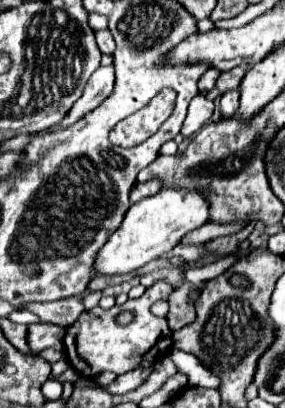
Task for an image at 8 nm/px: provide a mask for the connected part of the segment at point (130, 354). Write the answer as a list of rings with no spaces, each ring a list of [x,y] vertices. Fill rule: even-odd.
[[[155,281],[139,299],[129,299],[123,305],[114,305],[111,309],[93,307],[89,311],[83,311],[81,317],[73,325],[69,325],[65,333],[65,351],[71,365],[79,373],[89,377],[97,377],[103,371],[113,371],[121,375],[135,369],[141,361],[149,357],[163,357],[171,349],[171,329],[167,325],[167,319],[155,317],[149,307],[159,299],[169,299],[173,289],[175,287],[167,281]],[[121,311],[133,311],[137,313],[137,319],[131,325],[117,325],[115,315]]]

